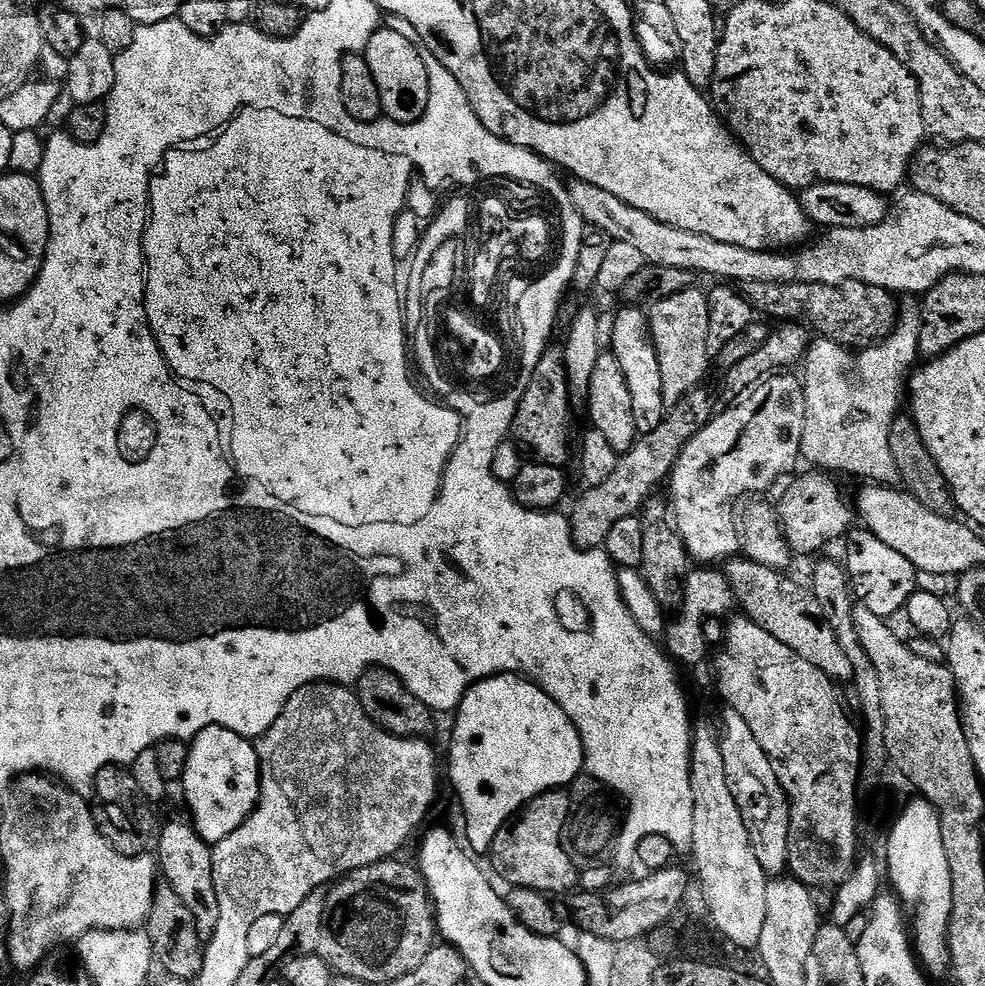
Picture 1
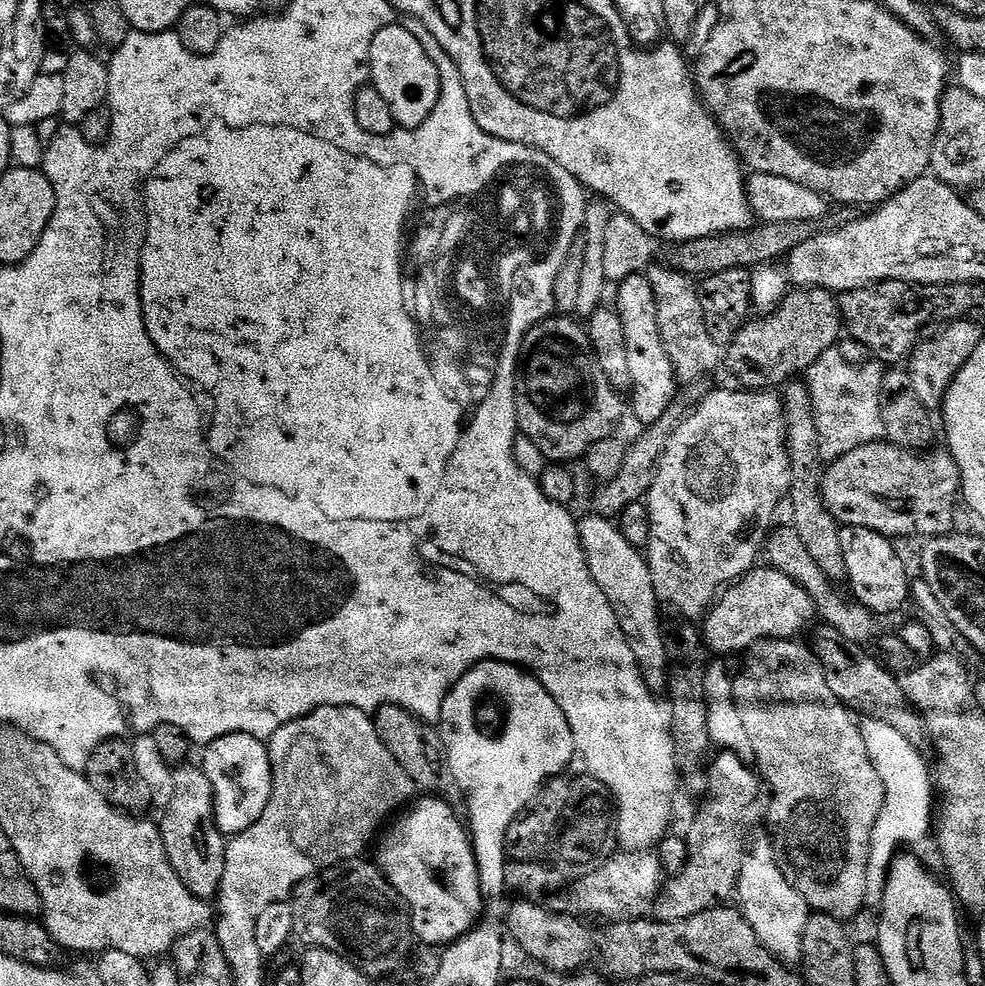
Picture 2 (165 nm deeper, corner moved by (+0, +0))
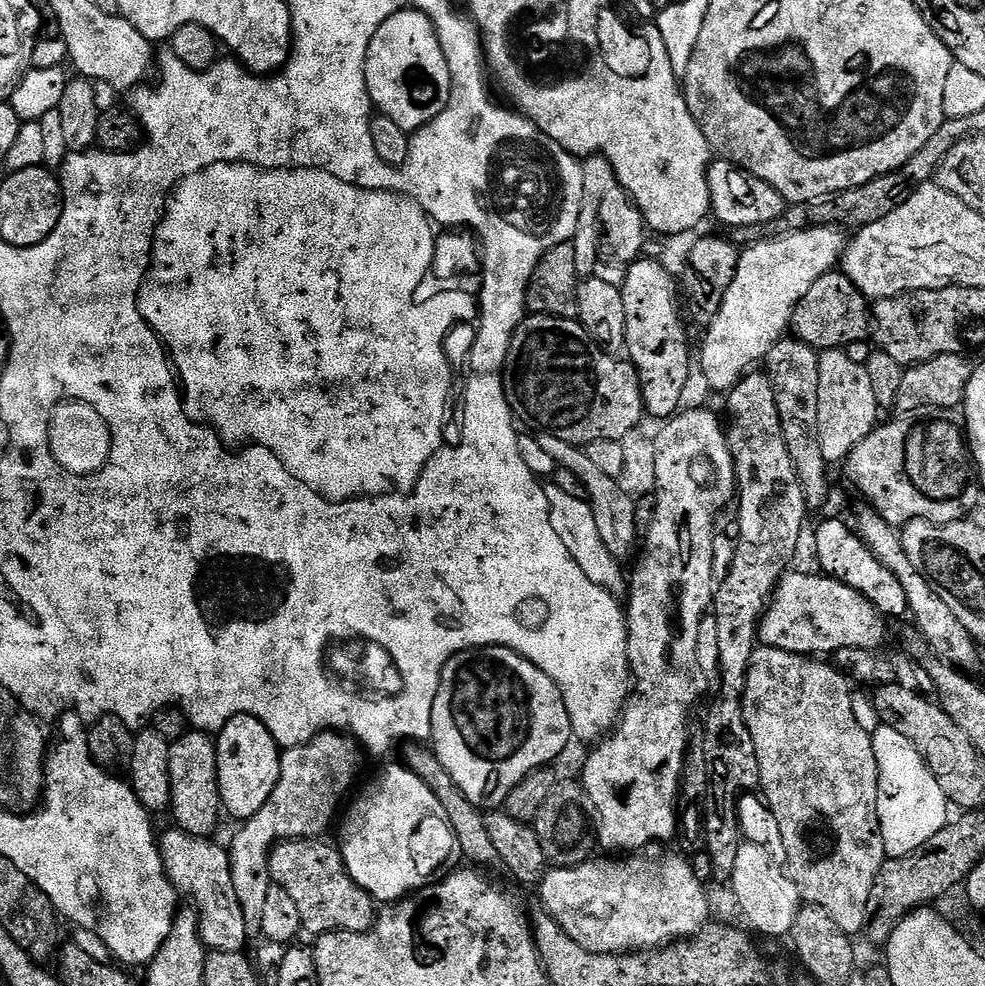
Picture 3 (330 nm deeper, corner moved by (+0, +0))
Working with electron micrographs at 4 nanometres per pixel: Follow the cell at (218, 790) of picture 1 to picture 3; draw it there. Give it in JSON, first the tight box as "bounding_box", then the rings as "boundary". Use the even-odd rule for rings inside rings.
{"bounding_box":[215,714,282,821],"boundary":[[[238,714],[234,718],[230,718],[230,722],[226,722],[226,726],[220,729],[215,737],[215,742],[218,754],[218,786],[223,811],[227,815],[229,812],[230,815],[237,816],[237,821],[246,821],[254,814],[258,814],[258,810],[262,810],[262,806],[266,806],[270,794],[274,794],[274,786],[280,777],[282,749],[277,744],[274,734],[270,734],[270,730],[266,730],[266,726],[262,726],[262,722],[258,722],[258,718],[254,718],[250,714]]]}

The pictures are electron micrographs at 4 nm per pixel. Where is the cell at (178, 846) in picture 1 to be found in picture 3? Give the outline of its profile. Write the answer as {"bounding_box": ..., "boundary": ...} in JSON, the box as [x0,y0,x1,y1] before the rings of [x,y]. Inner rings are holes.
{"bounding_box":[168,730,222,837],"boundary":[[[189,730],[168,745],[170,750],[170,784],[175,827],[191,836],[211,837],[222,817],[220,787],[218,786],[218,754],[215,739],[209,733]]]}

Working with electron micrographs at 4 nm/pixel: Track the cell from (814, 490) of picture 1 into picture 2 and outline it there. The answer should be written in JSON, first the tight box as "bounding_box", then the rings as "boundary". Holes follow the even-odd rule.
{"bounding_box":[820,442,962,538],"boundary":[[[877,442],[858,446],[858,450],[850,450],[850,454],[831,461],[823,469],[820,481],[822,498],[829,514],[843,527],[858,526],[889,538],[949,535],[953,531],[952,523],[956,520],[956,503],[959,505],[962,500],[960,471],[951,452],[943,447],[935,448],[916,451],[899,448],[897,444]]]}

